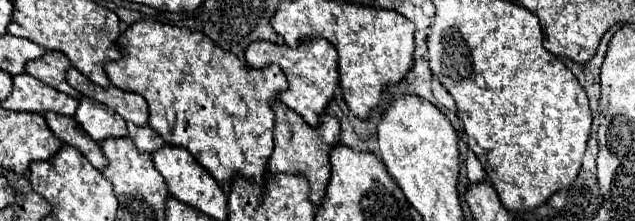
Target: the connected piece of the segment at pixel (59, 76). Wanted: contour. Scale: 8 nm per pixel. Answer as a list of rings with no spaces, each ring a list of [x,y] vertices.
[[[46,52],[42,58],[28,62],[26,72],[38,80],[42,80],[44,84],[70,94],[72,98],[82,98],[80,92],[76,92],[68,82],[66,82],[66,72],[70,70],[70,60],[62,54],[62,52]]]

